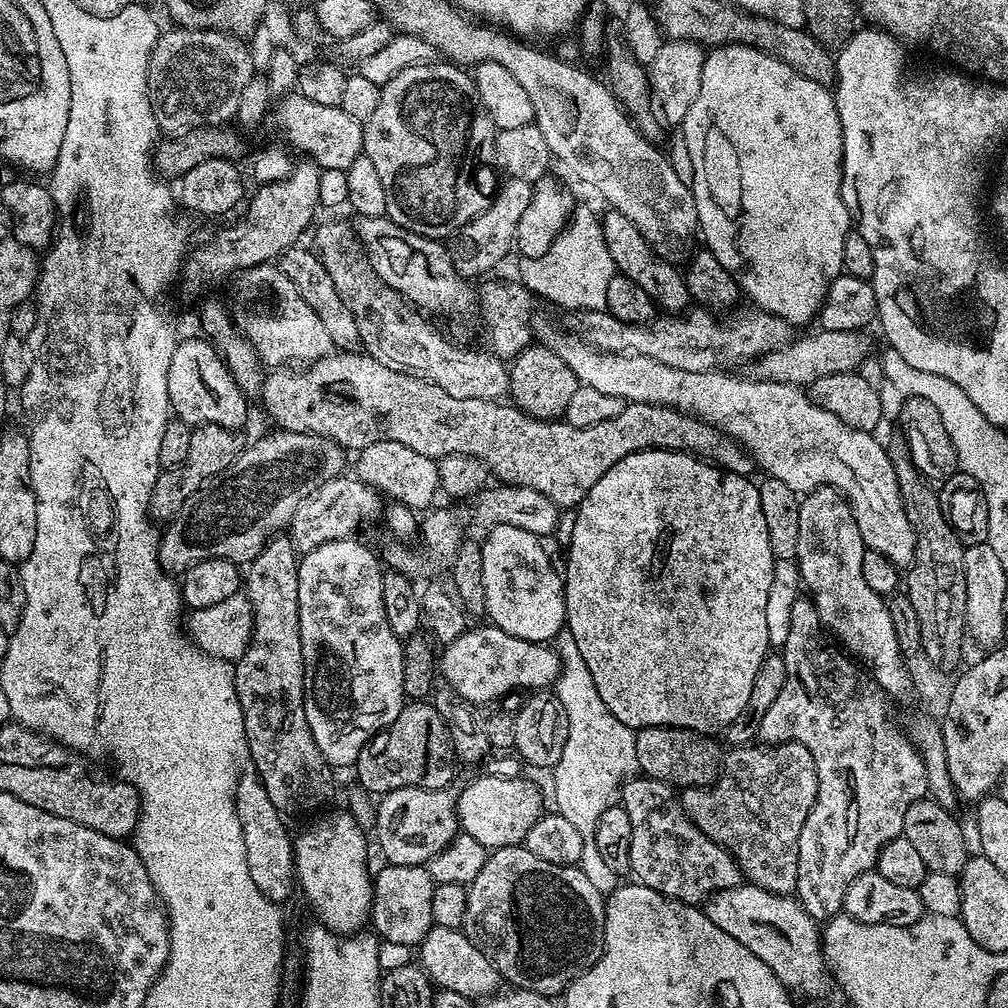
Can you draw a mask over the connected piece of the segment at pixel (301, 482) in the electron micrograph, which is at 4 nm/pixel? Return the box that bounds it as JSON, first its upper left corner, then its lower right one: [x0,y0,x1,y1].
[159,430,345,574]

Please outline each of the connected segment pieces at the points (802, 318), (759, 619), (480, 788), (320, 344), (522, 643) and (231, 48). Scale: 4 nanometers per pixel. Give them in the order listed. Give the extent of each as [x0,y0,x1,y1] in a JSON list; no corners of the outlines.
[[682,44,850,326],[562,448,776,734],[456,774,545,849],[230,262,334,366],[438,626,560,706],[148,27,254,138]]

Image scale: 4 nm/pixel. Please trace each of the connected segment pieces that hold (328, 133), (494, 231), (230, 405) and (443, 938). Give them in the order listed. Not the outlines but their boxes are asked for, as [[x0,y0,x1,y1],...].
[[274,94,364,170],[454,178,534,278],[166,339,241,429],[418,926,502,998]]

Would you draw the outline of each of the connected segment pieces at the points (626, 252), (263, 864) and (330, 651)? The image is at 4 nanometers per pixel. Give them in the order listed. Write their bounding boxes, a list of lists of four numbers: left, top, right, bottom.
[[600,210,690,314],[236,774,294,902],[298,538,406,769]]

